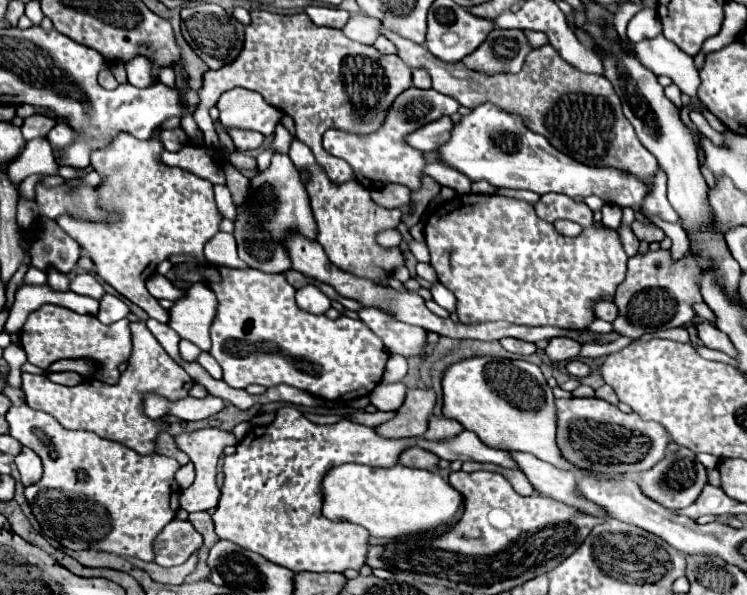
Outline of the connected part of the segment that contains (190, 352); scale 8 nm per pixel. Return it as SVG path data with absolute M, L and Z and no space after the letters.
M181 340L181 350L179 350L179 352L181 352L181 356L183 356L185 360L189 360L189 362L191 362L191 360L197 360L197 356L201 354L201 350L199 350L195 344L191 344L189 340Z

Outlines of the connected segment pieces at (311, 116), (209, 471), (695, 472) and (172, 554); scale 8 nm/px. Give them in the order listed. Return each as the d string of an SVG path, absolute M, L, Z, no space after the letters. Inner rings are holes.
M253 10L251 22L245 26L245 30L247 30L247 40L239 56L231 64L225 64L219 70L207 70L203 74L203 84L197 90L199 104L195 106L193 118L205 134L205 146L219 148L219 138L215 134L209 108L217 104L221 92L241 86L241 88L259 92L271 106L289 114L295 120L295 136L311 148L317 164L327 172L332 182L342 184L353 179L353 171L347 162L323 150L321 146L323 132L327 128L339 128L347 132L367 134L379 128L379 124L383 122L385 110L391 106L395 96L411 86L411 68L407 68L407 64L403 64L399 56L385 56L375 46L349 40L341 30L327 28L327 26L315 26L305 12L293 14L293 16L281 16L281 14L271 14L265 10Z
M203 428L203 430L197 430L197 432L187 432L187 434L181 434L175 438L177 440L177 446L181 450L185 450L191 458L191 462L195 464L195 484L191 484L189 488L185 488L181 492L181 498L179 498L179 506L187 512L199 512L199 510L211 510L217 506L217 500L221 496L219 492L219 486L215 482L215 476L217 476L217 462L219 462L219 456L223 454L223 448L229 446L229 444L237 444L237 438L233 432L225 432L225 430L219 430L219 428Z
M679 448L675 454L667 454L651 470L639 474L639 486L643 488L643 492L669 510L679 510L679 508L691 506L699 498L699 494L707 482L709 482L707 468L695 458L695 452L689 448Z
M171 520L155 540L155 562L163 567L183 564L203 543L192 524Z

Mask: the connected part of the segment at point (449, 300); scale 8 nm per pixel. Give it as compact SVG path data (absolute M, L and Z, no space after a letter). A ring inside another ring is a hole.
M435 282L435 284L431 286L431 294L433 294L433 300L435 300L441 308L445 308L447 312L455 312L455 310L457 310L457 302L455 302L453 292L447 290L447 288L443 288L443 284Z

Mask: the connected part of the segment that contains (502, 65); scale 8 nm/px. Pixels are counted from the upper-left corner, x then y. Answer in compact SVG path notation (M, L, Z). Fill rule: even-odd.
M495 28L475 52L463 58L463 64L471 70L485 74L497 74L497 72L515 74L521 70L531 50L533 48L523 30Z

